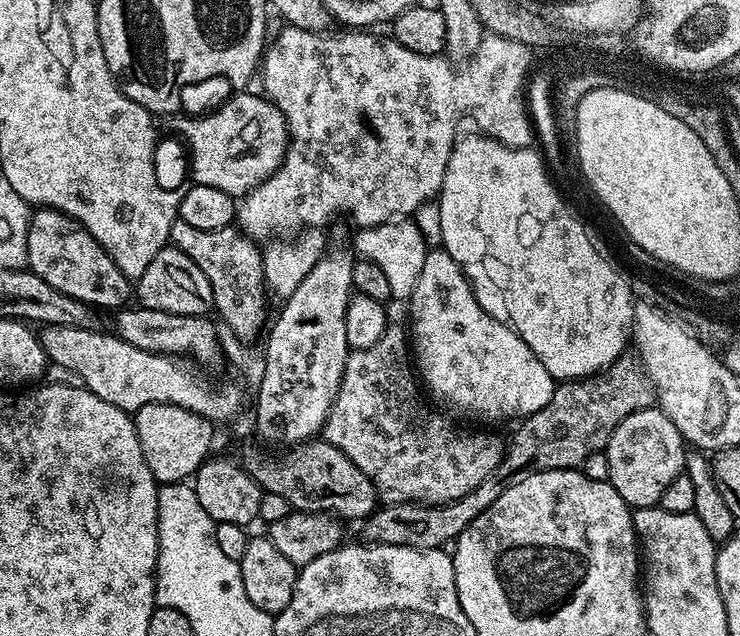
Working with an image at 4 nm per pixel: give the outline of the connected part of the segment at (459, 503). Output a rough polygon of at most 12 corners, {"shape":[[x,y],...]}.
{"shape":[[482,482],[452,504],[389,504],[375,513],[382,544],[444,548],[498,491]]}

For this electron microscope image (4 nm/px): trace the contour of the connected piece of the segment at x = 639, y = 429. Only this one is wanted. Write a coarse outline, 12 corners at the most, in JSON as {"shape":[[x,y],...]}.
{"shape":[[639,408],[606,441],[607,481],[655,508],[685,471],[684,435]]}

